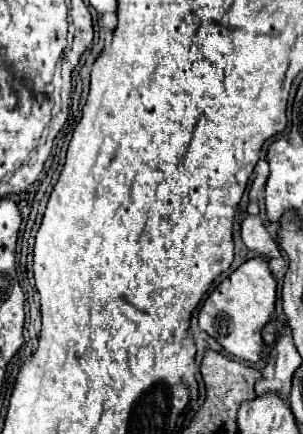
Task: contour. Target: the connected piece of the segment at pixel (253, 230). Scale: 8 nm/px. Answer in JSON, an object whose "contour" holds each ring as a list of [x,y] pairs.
{"contour":[[[249,215],[241,223],[241,237],[243,237],[243,243],[247,245],[247,249],[251,249],[251,251],[257,251],[259,255],[269,257],[269,259],[281,257],[281,251],[279,251],[275,239],[269,235],[267,227],[263,225],[261,217]]]}

